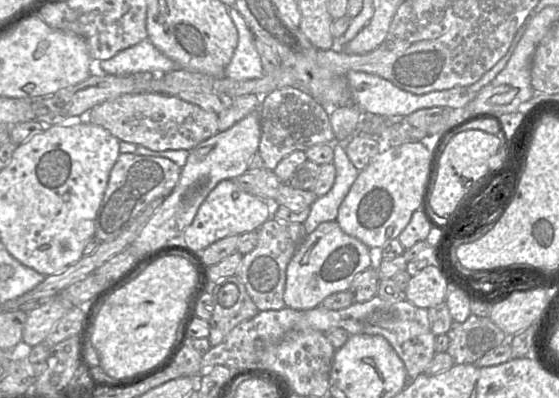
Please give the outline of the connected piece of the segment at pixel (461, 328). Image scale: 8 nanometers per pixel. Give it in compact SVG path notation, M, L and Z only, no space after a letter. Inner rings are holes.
M473 314L464 322L453 321L446 334L449 337L449 347L446 352L452 357L454 364L474 364L488 351L506 343L510 338L489 317Z

